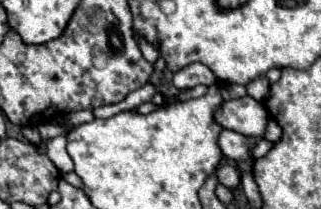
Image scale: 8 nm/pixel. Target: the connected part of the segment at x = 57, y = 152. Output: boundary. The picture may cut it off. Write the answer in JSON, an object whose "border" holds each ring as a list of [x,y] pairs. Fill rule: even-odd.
{"border":[[[57,135],[57,137],[51,137],[51,139],[45,139],[45,149],[47,149],[47,157],[55,163],[55,167],[65,175],[69,171],[73,171],[73,161],[65,149],[67,141],[65,141],[65,135]]]}

